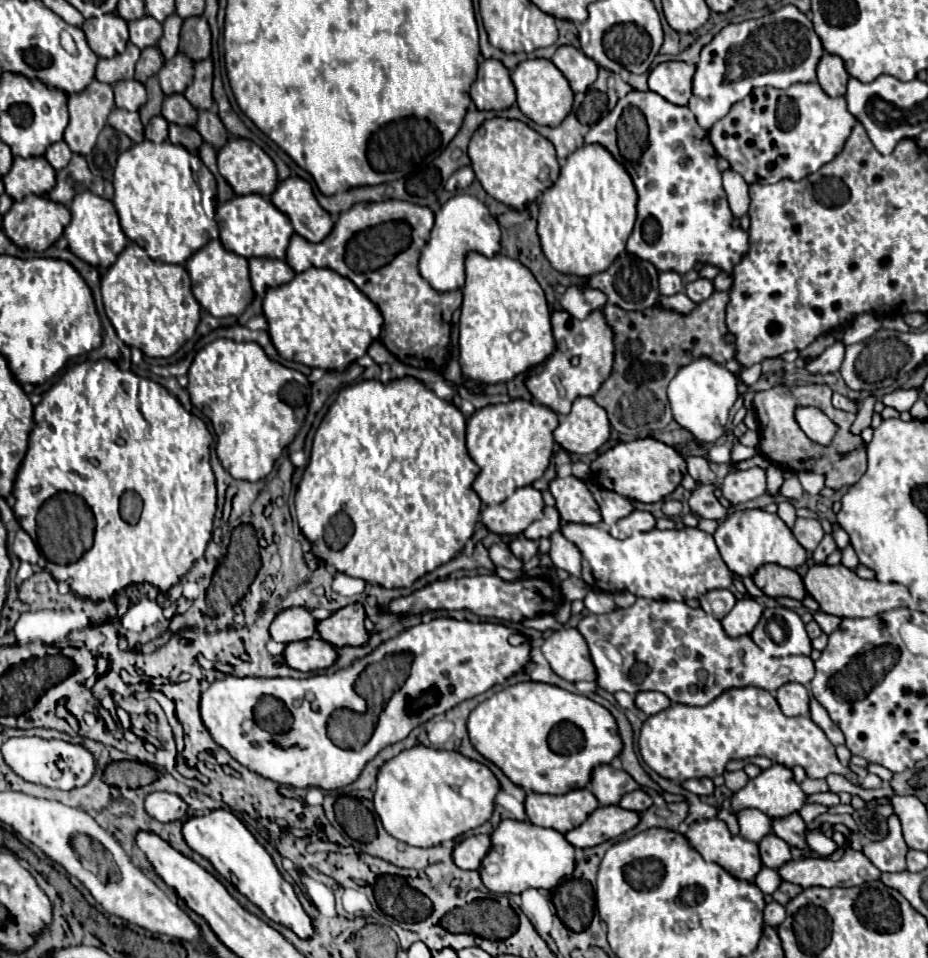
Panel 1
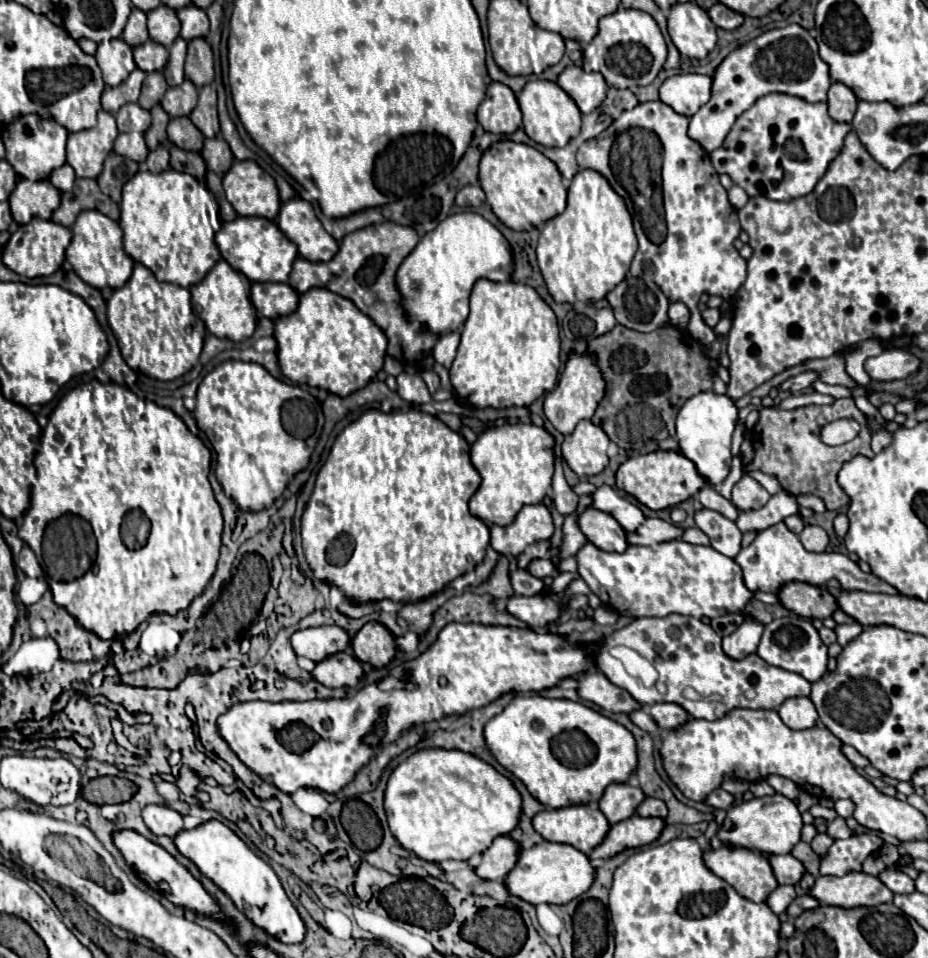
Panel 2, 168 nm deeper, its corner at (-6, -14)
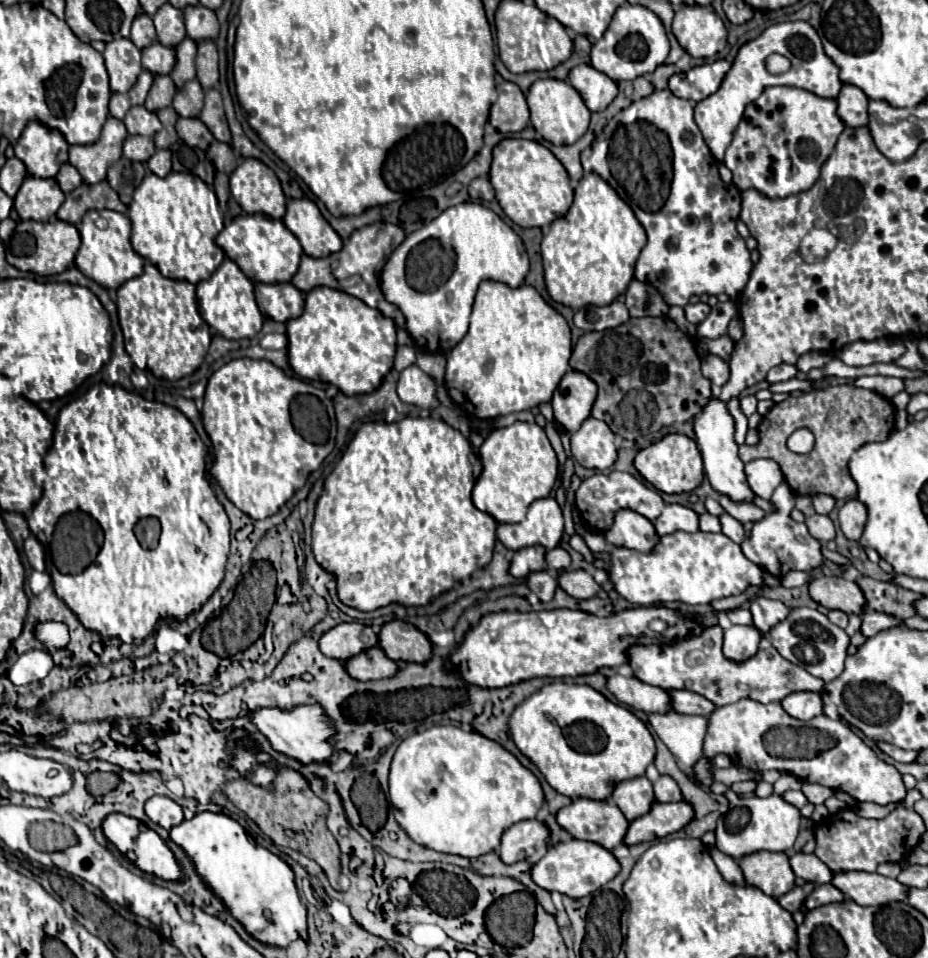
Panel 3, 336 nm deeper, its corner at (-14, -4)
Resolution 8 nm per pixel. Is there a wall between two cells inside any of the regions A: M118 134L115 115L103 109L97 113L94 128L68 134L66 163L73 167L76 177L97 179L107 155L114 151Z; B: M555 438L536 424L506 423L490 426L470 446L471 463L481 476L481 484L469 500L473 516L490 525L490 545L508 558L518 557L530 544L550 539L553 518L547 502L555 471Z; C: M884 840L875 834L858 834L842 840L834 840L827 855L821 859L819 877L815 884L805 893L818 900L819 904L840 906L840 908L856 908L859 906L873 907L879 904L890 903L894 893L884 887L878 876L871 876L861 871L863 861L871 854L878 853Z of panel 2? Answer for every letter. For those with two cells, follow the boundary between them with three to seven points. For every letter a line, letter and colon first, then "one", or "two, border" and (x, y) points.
A: one
B: two, border (544, 502), (525, 505), (506, 525), (497, 525), (495, 523), (490, 525)
C: two, border (860, 871), (849, 871), (843, 875), (820, 875)

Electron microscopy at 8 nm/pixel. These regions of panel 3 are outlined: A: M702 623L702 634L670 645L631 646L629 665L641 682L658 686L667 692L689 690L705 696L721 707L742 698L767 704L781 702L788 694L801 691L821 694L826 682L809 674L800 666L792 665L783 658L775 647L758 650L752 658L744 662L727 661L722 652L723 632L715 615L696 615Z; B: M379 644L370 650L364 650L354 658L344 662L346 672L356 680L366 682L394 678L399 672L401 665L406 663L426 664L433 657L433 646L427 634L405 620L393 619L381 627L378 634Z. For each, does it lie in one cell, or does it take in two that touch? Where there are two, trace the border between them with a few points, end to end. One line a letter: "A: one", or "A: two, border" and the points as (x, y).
A: one
B: two, border (377, 645), (395, 662), (401, 664)

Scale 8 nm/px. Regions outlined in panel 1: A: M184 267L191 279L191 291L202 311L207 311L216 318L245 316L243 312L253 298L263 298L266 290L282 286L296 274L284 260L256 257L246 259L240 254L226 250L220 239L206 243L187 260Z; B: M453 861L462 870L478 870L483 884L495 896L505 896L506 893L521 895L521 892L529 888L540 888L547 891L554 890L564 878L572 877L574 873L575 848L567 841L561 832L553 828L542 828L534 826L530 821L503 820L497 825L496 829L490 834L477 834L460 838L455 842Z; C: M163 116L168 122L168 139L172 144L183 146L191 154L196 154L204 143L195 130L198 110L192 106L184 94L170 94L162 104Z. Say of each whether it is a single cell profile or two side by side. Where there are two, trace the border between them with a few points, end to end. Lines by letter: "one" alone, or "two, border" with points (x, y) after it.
A: two, border (248, 259), (249, 280), (257, 297)
B: two, border (491, 835), (491, 847), (478, 869)
C: two, border (168, 123), (176, 123), (181, 128), (185, 126), (194, 127)

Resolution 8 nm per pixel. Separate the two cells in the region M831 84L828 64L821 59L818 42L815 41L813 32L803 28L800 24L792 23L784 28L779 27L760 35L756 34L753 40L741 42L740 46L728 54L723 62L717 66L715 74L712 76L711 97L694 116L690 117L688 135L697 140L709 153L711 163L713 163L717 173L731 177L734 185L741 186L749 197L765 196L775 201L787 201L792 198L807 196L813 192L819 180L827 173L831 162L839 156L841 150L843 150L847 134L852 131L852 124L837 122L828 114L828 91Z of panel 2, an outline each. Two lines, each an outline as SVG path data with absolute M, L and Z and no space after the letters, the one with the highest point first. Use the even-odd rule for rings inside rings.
M792 23L784 28L779 27L760 35L756 34L753 40L741 42L740 46L728 54L717 66L712 76L711 97L694 116L690 117L688 135L697 140L707 153L714 152L716 148L722 146L738 116L749 110L761 96L782 93L797 96L810 103L828 103L828 91L831 84L828 64L821 59L818 42L815 41L813 32L803 28L800 24Z
M766 94L738 116L722 146L709 156L717 173L731 177L734 185L741 186L749 197L765 196L775 201L787 201L813 192L831 162L843 150L845 138L851 131L852 124L837 122L829 116L828 103L810 103L789 94Z

